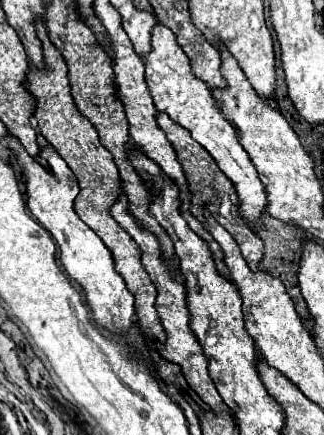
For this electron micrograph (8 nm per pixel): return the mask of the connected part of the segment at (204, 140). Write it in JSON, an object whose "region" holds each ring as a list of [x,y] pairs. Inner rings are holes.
{"region":[[[157,23],[151,31],[151,51],[145,53],[141,61],[145,65],[145,79],[151,97],[155,101],[155,107],[167,113],[175,123],[185,127],[197,139],[197,143],[209,151],[209,155],[215,159],[219,169],[233,181],[235,191],[241,199],[239,209],[245,215],[245,219],[249,219],[251,223],[259,223],[259,215],[267,205],[265,187],[263,183],[259,183],[257,171],[247,151],[241,147],[233,125],[215,107],[211,89],[191,71],[191,61],[187,53],[179,47],[175,33],[163,23]]]}

